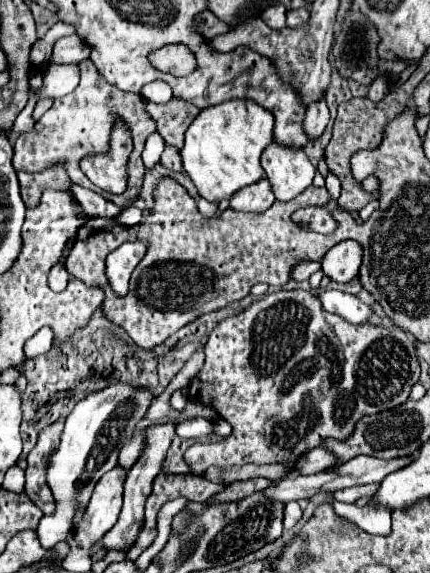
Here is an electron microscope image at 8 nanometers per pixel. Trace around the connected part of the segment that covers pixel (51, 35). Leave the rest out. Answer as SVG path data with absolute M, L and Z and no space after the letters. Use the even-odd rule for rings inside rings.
M56 23L54 27L50 27L46 31L46 35L42 39L38 39L34 45L32 45L32 67L36 69L42 69L50 63L50 55L52 55L52 47L54 43L60 39L60 37L66 37L66 35L74 35L76 31L72 29L72 25L66 25L66 23Z

